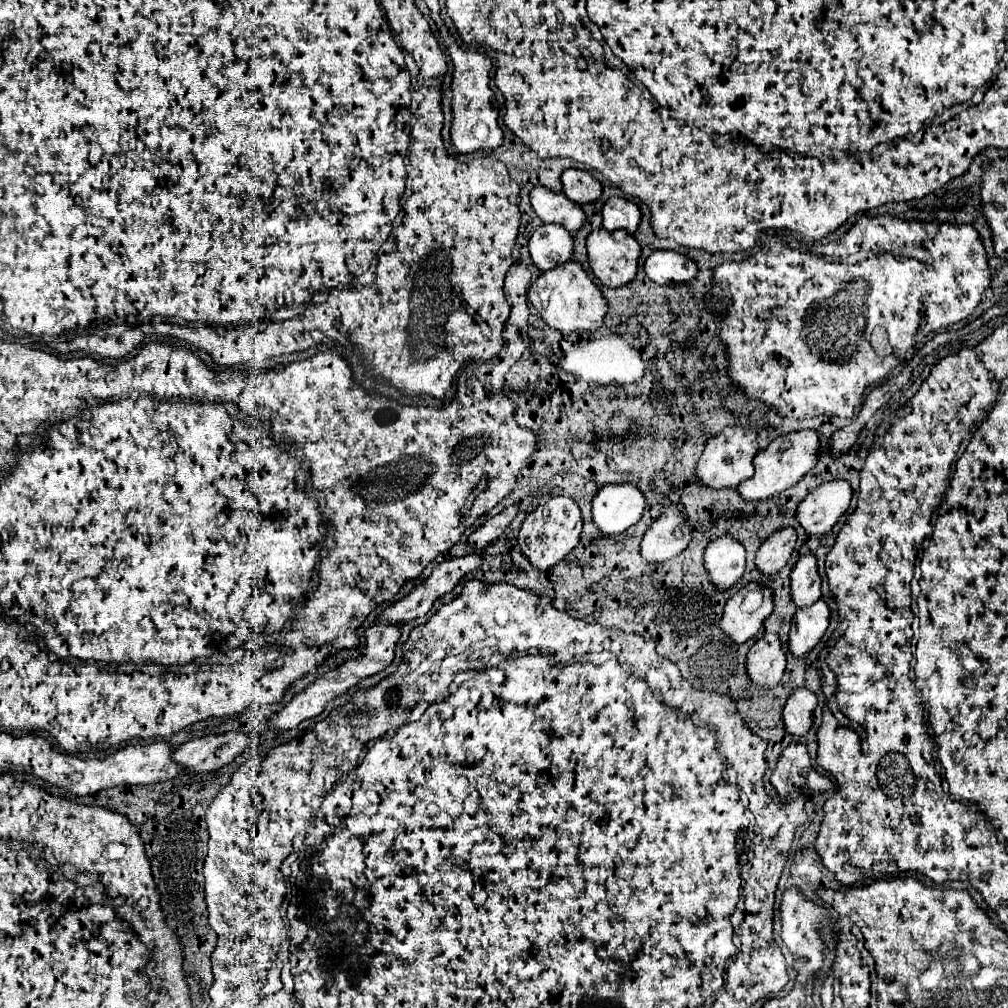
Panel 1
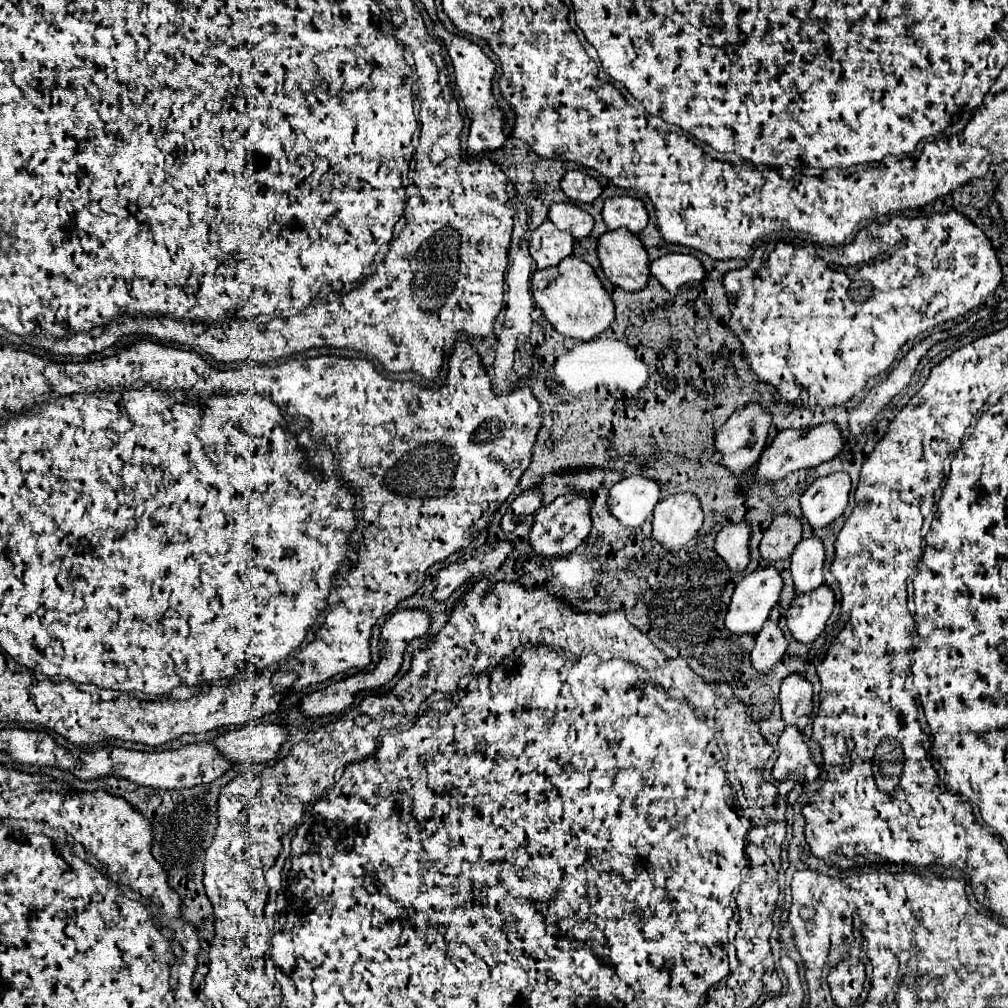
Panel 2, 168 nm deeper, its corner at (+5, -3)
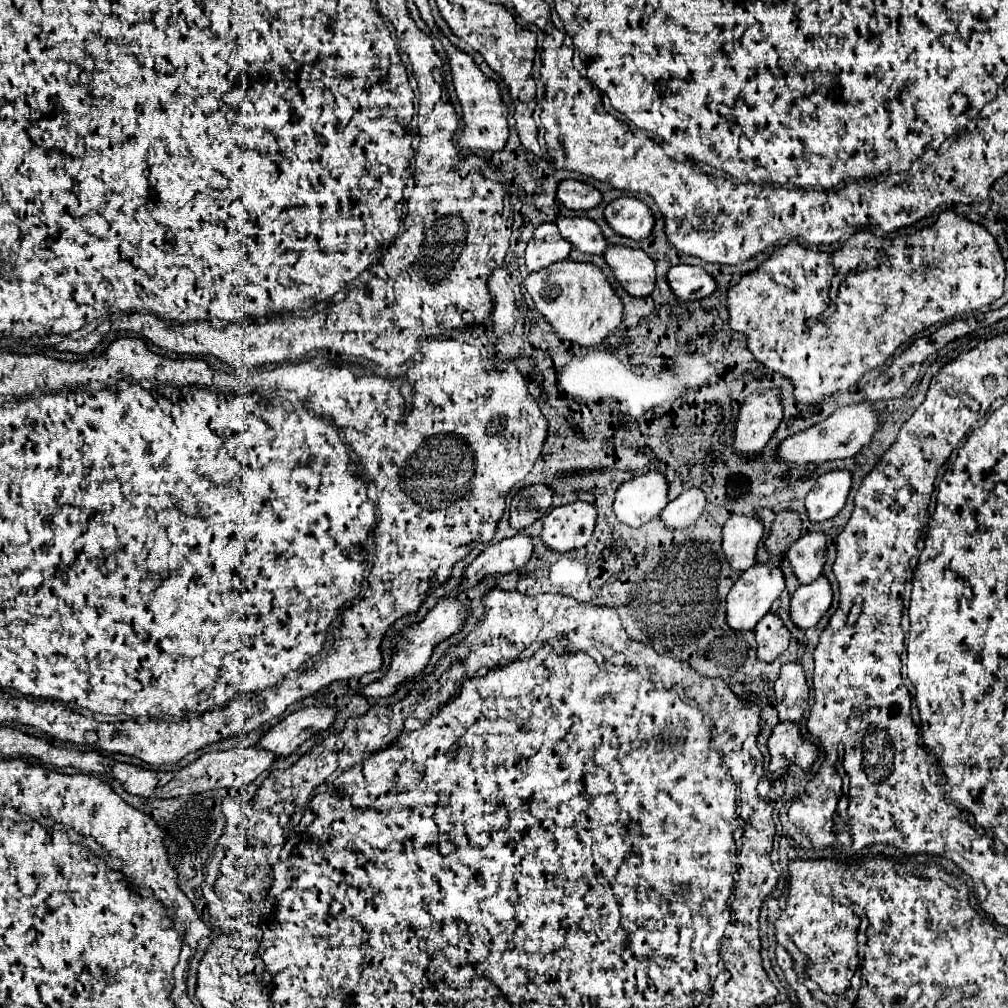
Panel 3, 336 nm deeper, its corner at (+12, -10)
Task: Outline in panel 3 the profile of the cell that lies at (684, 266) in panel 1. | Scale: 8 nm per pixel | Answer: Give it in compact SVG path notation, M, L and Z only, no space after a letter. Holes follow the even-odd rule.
M679 264L667 272L667 280L671 290L681 300L699 300L711 296L717 290L715 278L707 274L701 266Z

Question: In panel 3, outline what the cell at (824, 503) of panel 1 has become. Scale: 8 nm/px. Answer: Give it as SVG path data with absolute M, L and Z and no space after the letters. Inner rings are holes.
M831 470L819 476L815 488L805 498L809 520L823 522L837 516L839 510L845 506L851 482L853 478L849 470Z

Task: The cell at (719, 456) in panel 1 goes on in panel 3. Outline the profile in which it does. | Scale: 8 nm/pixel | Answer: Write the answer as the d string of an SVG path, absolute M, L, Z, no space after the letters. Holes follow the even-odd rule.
M777 388L765 394L751 394L741 406L741 416L735 426L737 454L755 454L763 450L773 432L783 420L783 400Z

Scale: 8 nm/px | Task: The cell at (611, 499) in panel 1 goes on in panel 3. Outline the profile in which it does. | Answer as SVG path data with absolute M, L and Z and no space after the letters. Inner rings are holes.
M661 472L635 476L617 490L613 510L621 522L639 528L657 518L659 512L667 506L667 490L669 482Z

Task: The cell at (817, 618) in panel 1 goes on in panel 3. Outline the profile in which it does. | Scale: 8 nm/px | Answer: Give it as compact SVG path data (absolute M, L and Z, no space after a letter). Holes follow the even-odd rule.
M819 576L815 582L799 586L791 596L791 620L799 628L815 626L821 616L829 610L833 602L833 590L825 576Z

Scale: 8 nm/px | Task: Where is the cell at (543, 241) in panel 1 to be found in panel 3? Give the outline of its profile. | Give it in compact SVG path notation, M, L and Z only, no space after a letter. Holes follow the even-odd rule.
M545 222L541 224L533 238L527 244L525 250L525 260L527 260L527 268L529 272L547 268L553 262L561 262L569 256L571 252L571 242L567 242L565 238L561 238L555 222Z

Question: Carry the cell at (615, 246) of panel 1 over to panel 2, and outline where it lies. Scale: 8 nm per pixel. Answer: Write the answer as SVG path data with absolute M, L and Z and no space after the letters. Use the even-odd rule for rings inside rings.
M628 229L606 231L596 241L596 253L608 281L624 291L640 291L646 287L650 259L640 239Z

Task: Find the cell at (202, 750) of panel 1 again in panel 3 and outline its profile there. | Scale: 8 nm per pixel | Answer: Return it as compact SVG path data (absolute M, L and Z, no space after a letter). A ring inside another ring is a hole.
M309 706L301 708L281 722L277 722L259 742L259 746L265 746L265 750L273 750L277 756L285 758L293 754L305 740L311 738L311 734L329 730L335 722L337 710L333 706Z

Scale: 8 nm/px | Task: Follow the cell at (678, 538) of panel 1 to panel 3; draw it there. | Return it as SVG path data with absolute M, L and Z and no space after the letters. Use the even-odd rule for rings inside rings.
M689 488L679 498L669 502L659 516L669 528L685 528L701 516L705 504L705 492L699 488Z

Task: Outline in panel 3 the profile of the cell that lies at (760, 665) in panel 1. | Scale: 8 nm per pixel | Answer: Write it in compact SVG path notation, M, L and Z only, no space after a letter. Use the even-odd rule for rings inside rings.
M771 612L765 614L765 618L761 618L761 622L755 626L755 634L759 644L757 656L763 662L773 662L781 652L785 652L791 638L789 628Z

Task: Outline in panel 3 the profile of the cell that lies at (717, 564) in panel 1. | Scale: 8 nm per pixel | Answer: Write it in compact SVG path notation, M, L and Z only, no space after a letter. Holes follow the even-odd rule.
M733 516L723 526L723 552L733 570L745 572L755 564L757 546L763 538L763 522L749 516Z

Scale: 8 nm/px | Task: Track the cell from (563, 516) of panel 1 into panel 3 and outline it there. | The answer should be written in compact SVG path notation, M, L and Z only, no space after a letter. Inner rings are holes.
M573 502L553 508L543 518L543 540L555 552L583 548L595 528L597 508L591 502Z

